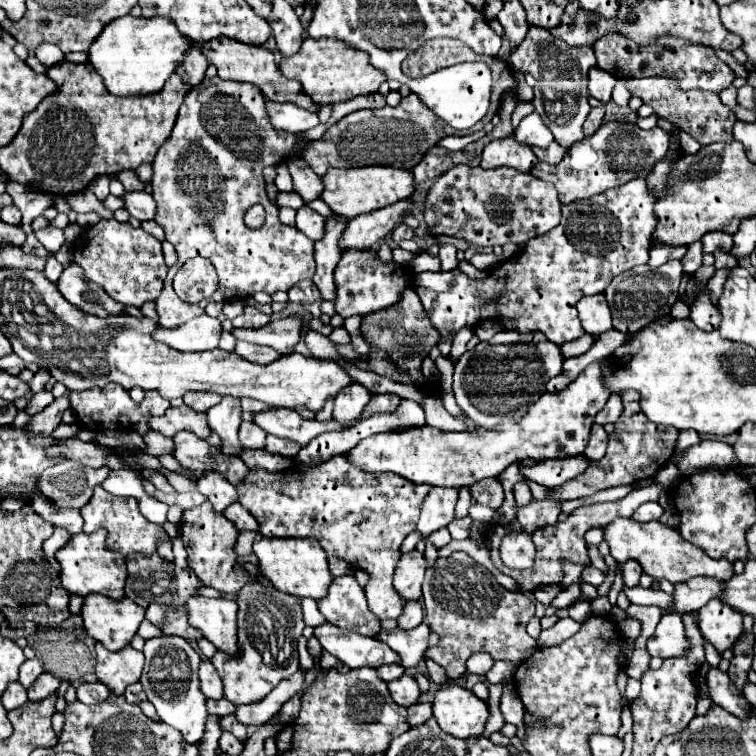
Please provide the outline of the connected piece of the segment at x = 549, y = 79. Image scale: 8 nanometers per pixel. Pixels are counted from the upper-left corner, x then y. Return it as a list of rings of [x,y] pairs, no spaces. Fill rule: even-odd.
[[[531,27],[523,43],[511,53],[509,59],[509,67],[513,71],[531,73],[537,81],[543,83],[543,87],[533,87],[535,97],[531,103],[535,105],[539,117],[543,117],[543,123],[551,129],[553,139],[565,149],[585,137],[583,121],[591,109],[591,105],[587,103],[587,73],[591,65],[597,63],[591,47],[581,47],[581,53],[577,53],[575,49],[575,55],[569,55],[567,51],[569,47],[565,47],[565,43],[555,39],[549,31]]]

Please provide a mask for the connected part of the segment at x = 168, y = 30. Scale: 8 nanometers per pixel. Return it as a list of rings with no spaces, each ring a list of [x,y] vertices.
[[[125,15],[111,21],[89,47],[89,61],[105,79],[113,95],[151,95],[163,89],[163,83],[181,65],[183,55],[193,41],[179,33],[169,17],[133,17]]]

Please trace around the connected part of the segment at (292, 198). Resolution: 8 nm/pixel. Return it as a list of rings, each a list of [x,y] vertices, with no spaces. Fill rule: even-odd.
[[[279,193],[277,195],[277,207],[291,207],[291,209],[299,209],[303,207],[303,199],[299,195],[291,193]]]

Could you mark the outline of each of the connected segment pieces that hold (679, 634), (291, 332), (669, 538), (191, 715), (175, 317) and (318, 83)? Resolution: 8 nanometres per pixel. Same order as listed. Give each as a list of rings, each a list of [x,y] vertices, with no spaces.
[[[665,613],[653,633],[647,641],[647,651],[651,657],[681,657],[689,647],[689,641],[685,637],[685,627],[679,613]]]
[[[273,317],[263,329],[233,329],[231,333],[235,339],[267,345],[277,349],[279,355],[289,355],[303,335],[303,321],[299,317]]]
[[[615,519],[605,527],[605,541],[611,547],[611,555],[617,563],[625,563],[627,559],[637,559],[643,567],[643,573],[653,579],[667,579],[669,583],[681,583],[691,577],[715,577],[719,581],[727,581],[733,575],[733,565],[727,559],[711,559],[703,549],[691,545],[681,533],[665,523],[649,521],[637,523],[633,519]]]
[[[163,635],[165,647],[159,651],[143,651],[145,653],[145,667],[141,675],[141,685],[147,693],[147,699],[155,705],[159,717],[177,729],[183,735],[183,741],[187,743],[197,743],[205,731],[205,719],[207,719],[207,707],[205,707],[205,697],[199,691],[199,679],[197,679],[197,669],[201,663],[201,655],[187,645],[187,649],[173,649],[169,647],[169,637]]]
[[[177,263],[175,267],[169,269],[167,273],[167,279],[165,279],[165,287],[163,287],[163,293],[157,297],[157,313],[159,313],[159,325],[165,327],[165,329],[175,329],[183,323],[187,323],[191,317],[199,317],[203,315],[205,311],[205,305],[207,301],[201,301],[201,303],[185,303],[181,301],[173,287],[171,287],[171,281],[173,281],[173,275],[177,273],[181,263]]]
[[[311,37],[303,41],[299,53],[283,57],[281,73],[289,79],[297,79],[303,85],[305,95],[309,95],[317,105],[333,105],[359,95],[373,95],[379,91],[379,85],[387,81],[385,73],[369,63],[367,53],[355,49],[353,45],[347,45],[345,41]]]

